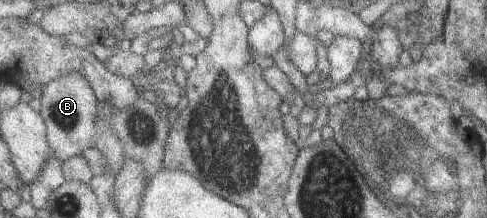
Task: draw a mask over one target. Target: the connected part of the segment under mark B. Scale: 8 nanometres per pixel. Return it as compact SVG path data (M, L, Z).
M82 71L62 73L60 77L52 79L45 85L39 101L39 112L47 125L47 141L63 163L72 157L82 156L82 151L88 147L96 148L96 111L99 102Z

